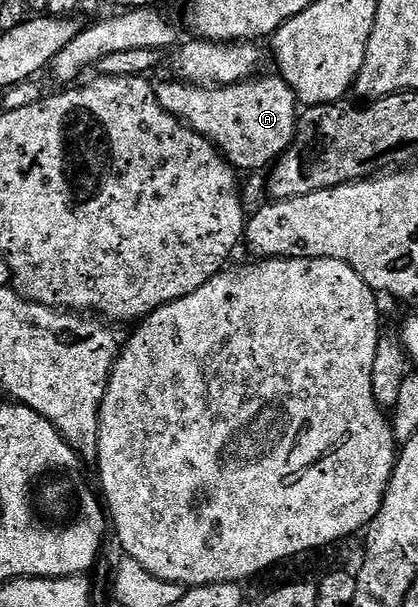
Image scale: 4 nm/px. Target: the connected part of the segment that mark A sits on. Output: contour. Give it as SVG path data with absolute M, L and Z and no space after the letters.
M252 76L230 84L196 84L174 80L156 85L154 91L165 112L208 138L236 171L259 172L262 166L267 168L278 162L294 142L295 124L301 113L293 88L289 88L284 78L259 77Z

